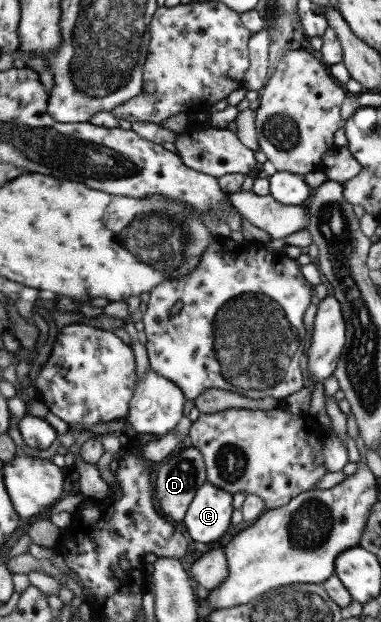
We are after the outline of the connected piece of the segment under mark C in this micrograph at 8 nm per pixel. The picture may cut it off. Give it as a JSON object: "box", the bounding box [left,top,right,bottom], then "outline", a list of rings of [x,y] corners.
{"box":[182,482,232,544],"outline":[[[204,482],[198,486],[182,524],[194,542],[208,544],[218,540],[222,534],[230,533],[232,510],[231,495],[212,483]]]}

